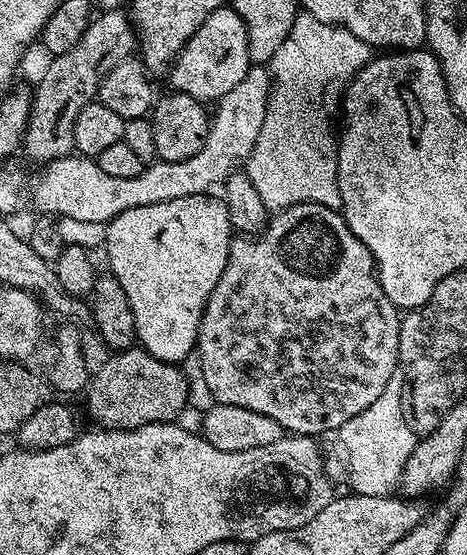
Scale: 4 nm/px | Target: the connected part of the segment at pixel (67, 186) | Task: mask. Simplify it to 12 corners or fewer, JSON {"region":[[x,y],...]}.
{"region":[[252,64],[214,106],[197,155],[133,179],[82,155],[47,162],[34,212],[106,223],[218,190],[265,123],[270,72]]}

